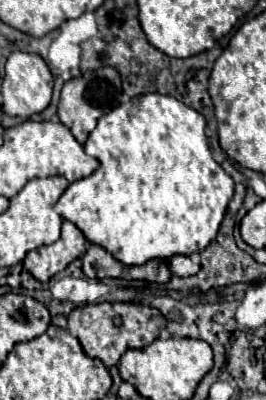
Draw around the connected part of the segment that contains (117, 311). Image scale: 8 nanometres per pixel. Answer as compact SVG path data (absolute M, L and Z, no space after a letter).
M136 303L82 305L82 307L74 307L72 313L68 315L68 331L80 341L84 353L88 357L100 359L106 367L116 365L126 349L142 349L150 345L160 335L160 329L164 327L166 327L166 319L160 315L158 309L150 305L136 305Z

